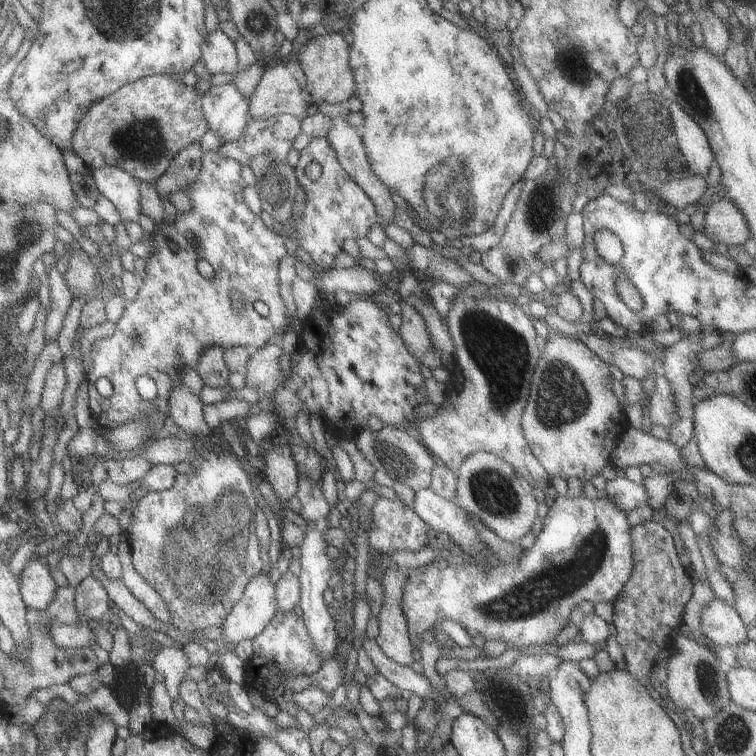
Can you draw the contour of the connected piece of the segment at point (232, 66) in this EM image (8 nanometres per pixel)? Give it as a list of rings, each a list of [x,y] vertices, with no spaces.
[[[218,28],[207,33],[200,44],[200,61],[208,75],[233,74],[236,70],[236,48]]]

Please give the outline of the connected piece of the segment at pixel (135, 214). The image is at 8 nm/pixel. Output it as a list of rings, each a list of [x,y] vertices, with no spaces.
[[[117,167],[88,168],[101,197],[105,197],[120,214],[122,222],[137,221],[140,215],[139,183],[135,177]]]

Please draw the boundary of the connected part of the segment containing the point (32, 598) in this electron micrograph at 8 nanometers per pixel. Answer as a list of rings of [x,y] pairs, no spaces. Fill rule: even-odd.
[[[31,556],[20,571],[18,591],[27,609],[43,610],[53,600],[57,587],[49,569]]]

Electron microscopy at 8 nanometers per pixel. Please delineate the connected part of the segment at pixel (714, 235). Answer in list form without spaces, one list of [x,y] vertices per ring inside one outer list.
[[[725,196],[708,206],[703,213],[702,232],[712,242],[727,247],[743,245],[749,237],[741,211]]]

